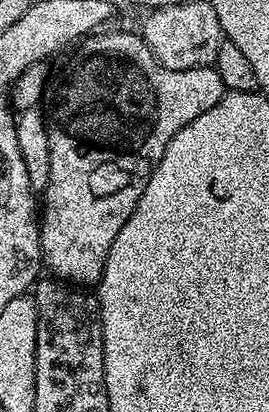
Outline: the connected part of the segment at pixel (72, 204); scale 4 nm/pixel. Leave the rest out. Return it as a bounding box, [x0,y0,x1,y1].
[38,31,226,289]

